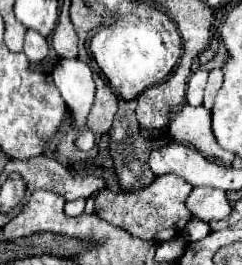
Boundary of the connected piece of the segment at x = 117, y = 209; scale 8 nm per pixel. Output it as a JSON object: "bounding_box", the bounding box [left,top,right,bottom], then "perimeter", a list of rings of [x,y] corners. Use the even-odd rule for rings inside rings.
{"bounding_box":[96,174,192,242],"perimeter":[[[166,174],[156,178],[150,186],[146,186],[144,190],[138,190],[136,194],[124,194],[124,192],[114,194],[110,190],[100,190],[96,194],[96,214],[108,220],[110,224],[124,228],[128,234],[136,238],[162,242],[162,240],[174,238],[190,220],[190,212],[186,208],[186,198],[190,192],[192,192],[192,186],[188,182],[184,182],[174,174]]]}

